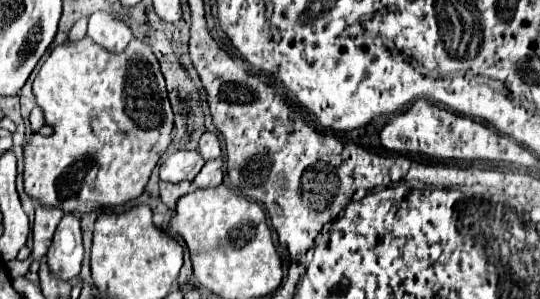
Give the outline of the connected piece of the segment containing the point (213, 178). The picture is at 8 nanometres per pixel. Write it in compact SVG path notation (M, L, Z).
M214 159L214 161L206 161L206 165L202 167L202 171L196 175L194 183L196 187L216 187L222 183L222 159Z

